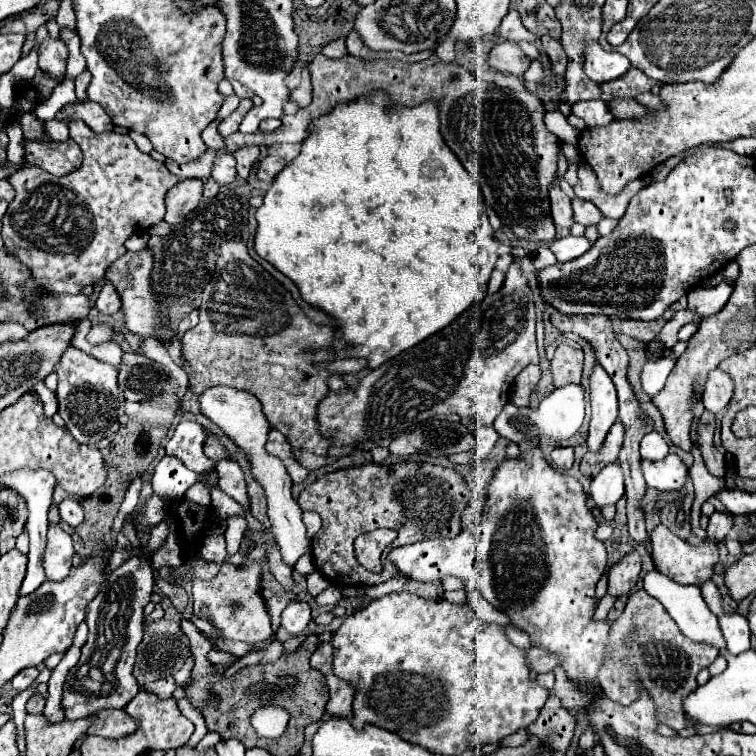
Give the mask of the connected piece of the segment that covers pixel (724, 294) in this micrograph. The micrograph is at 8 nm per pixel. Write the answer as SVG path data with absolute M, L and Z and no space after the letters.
M721 281L713 289L695 287L687 295L689 297L689 309L693 309L695 313L699 313L701 317L713 315L713 313L717 313L717 309L721 309L727 303L731 291L733 291L733 285L729 285L727 281Z

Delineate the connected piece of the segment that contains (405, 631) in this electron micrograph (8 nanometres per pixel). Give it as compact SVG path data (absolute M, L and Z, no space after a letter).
M391 593L391 595L385 595L377 601L371 601L365 609L353 613L353 615L347 615L345 621L341 623L341 627L337 629L337 633L333 635L331 639L333 647L335 647L335 655L333 655L333 673L347 681L349 685L353 685L355 689L355 709L353 709L353 719L351 723L359 729L363 729L363 725L379 725L381 729L387 729L399 737L403 737L405 741L411 741L411 743L417 743L433 753L441 753L441 755L461 755L463 751L467 751L469 747L483 747L487 743L497 743L501 741L503 737L507 735L513 735L517 729L521 727L527 727L531 725L537 715L539 715L539 709L541 705L545 705L547 697L549 697L549 691L539 687L535 679L529 677L529 669L525 665L525 655L519 647L511 645L503 633L503 627L501 625L495 625L495 623L485 623L477 617L477 613L473 611L473 607L469 603L465 605L453 605L445 599L439 599L439 601L431 601L431 599L421 599L413 593Z

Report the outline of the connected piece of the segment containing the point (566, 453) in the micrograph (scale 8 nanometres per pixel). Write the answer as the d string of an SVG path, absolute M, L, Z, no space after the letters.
M557 447L551 451L551 463L561 469L567 471L573 465L573 447Z

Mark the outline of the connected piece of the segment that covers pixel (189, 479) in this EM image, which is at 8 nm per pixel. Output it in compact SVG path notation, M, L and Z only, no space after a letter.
M165 455L155 471L153 471L153 491L159 495L159 497L167 497L169 501L177 499L177 497L183 497L185 491L199 481L199 475L189 471L183 461L179 461L177 457L171 457L171 455Z

